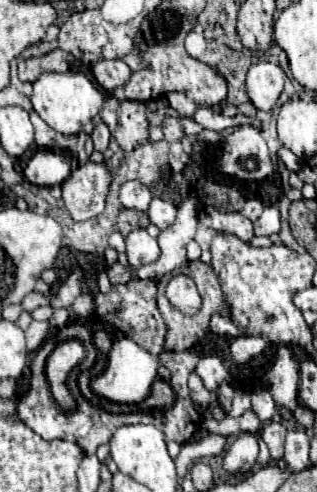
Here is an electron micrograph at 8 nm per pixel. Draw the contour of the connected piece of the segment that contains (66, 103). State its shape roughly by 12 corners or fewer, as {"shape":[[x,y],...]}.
{"shape":[[41,74],[33,110],[71,136],[99,114],[103,94],[85,74]]}

